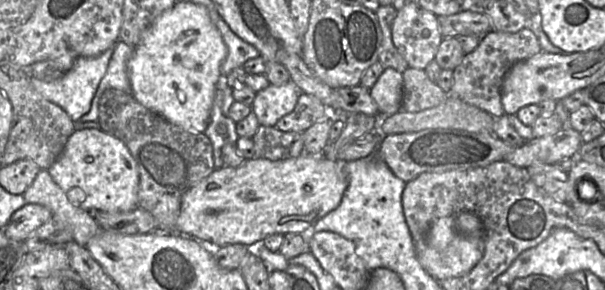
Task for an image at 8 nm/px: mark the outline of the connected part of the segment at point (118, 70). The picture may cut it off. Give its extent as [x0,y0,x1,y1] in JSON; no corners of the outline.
[79,40,134,122]

